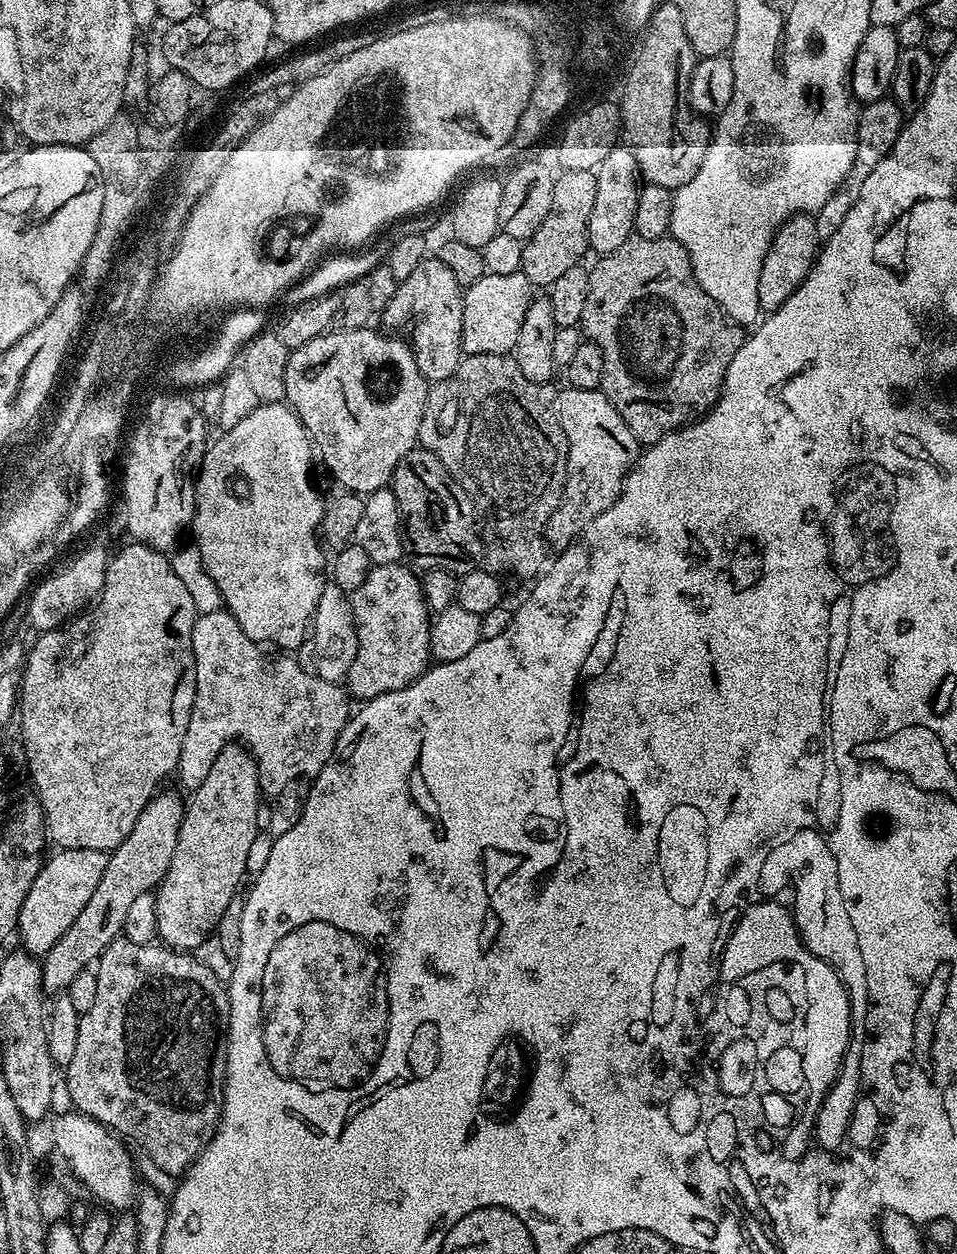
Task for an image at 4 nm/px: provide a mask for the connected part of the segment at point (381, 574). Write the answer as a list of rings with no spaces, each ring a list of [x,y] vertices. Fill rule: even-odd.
[[[404,562],[375,565],[366,574],[366,582],[350,593],[357,654],[350,663],[346,691],[349,697],[357,696],[357,701],[367,702],[387,692],[402,690],[430,667],[430,609],[424,601],[421,577],[406,565]]]

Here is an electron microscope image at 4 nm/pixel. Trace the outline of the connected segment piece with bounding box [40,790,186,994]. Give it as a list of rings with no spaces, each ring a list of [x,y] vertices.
[[[157,791],[152,801],[142,810],[142,814],[138,814],[138,822],[134,822],[134,830],[130,830],[130,834],[126,834],[126,838],[110,853],[106,870],[102,870],[102,879],[98,881],[94,894],[90,894],[90,902],[82,906],[82,914],[74,918],[74,926],[70,926],[70,930],[66,930],[66,934],[62,934],[62,938],[58,938],[58,942],[54,942],[54,946],[50,946],[50,950],[44,953],[40,973],[45,993],[52,994],[70,987],[83,974],[87,964],[95,965],[106,950],[106,946],[110,946],[110,942],[123,933],[126,914],[131,904],[138,898],[142,898],[142,894],[160,887],[166,870],[170,870],[170,858],[174,858],[174,846],[178,846],[178,830],[182,826],[186,807],[185,797],[180,797],[179,791],[176,791],[177,793],[164,791]]]

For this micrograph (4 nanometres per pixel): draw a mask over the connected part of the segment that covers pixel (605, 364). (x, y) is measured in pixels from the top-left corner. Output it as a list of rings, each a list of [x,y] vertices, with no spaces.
[[[633,234],[629,240],[622,242],[622,246],[618,246],[618,250],[599,257],[595,262],[597,264],[591,265],[588,273],[590,290],[586,293],[586,310],[582,310],[579,327],[582,329],[583,335],[589,341],[594,342],[598,346],[598,350],[602,350],[600,388],[606,394],[609,402],[616,407],[618,414],[622,414],[622,422],[626,422],[626,426],[630,426],[630,430],[641,445],[647,446],[658,442],[663,436],[676,431],[677,428],[683,428],[685,424],[691,424],[693,420],[699,420],[716,405],[720,390],[724,387],[726,370],[730,366],[734,354],[738,354],[738,350],[743,346],[746,332],[741,325],[732,323],[718,306],[718,302],[714,302],[714,298],[710,298],[710,294],[706,294],[706,290],[702,290],[702,286],[698,286],[698,282],[694,278],[694,270],[690,266],[690,254],[686,254],[684,247],[677,240],[672,239],[671,235],[662,238],[642,238]]]

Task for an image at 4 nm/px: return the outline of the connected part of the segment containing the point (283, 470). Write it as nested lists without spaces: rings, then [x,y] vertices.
[[[287,403],[279,404],[257,404],[256,409],[246,418],[239,420],[232,428],[219,433],[220,440],[207,445],[204,458],[200,462],[199,469],[194,477],[196,482],[196,513],[192,515],[190,533],[194,539],[194,547],[200,552],[202,566],[206,566],[206,574],[214,578],[214,586],[218,586],[223,607],[242,626],[242,634],[246,638],[255,640],[261,646],[277,644],[280,650],[296,650],[300,643],[305,643],[313,623],[315,608],[322,595],[326,583],[326,556],[325,549],[318,543],[317,532],[320,527],[320,519],[324,513],[326,503],[325,497],[320,497],[318,489],[312,485],[312,456],[314,460],[314,445],[309,437],[308,431],[302,426],[302,422],[296,413],[288,407]]]

